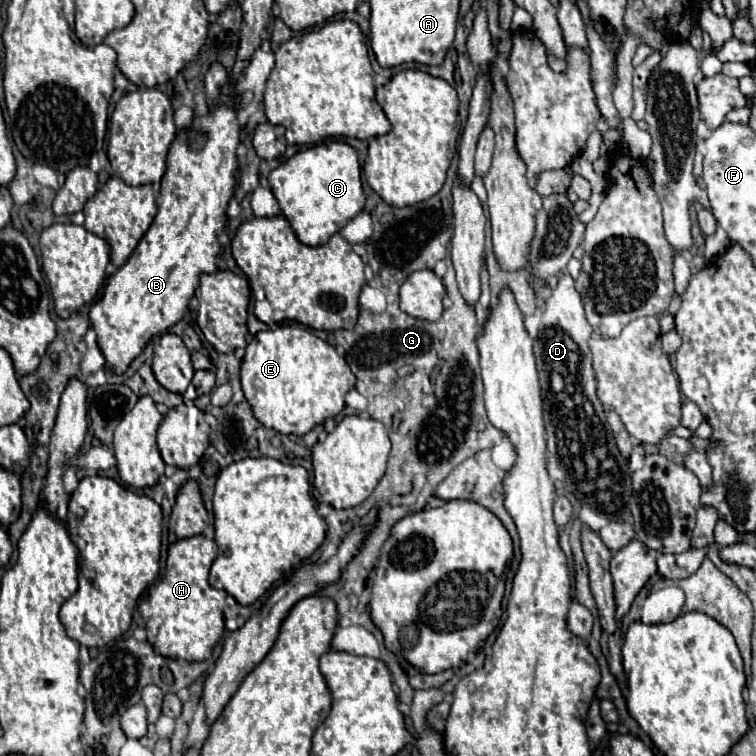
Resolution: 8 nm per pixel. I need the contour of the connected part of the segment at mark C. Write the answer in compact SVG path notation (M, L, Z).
M324 141L320 145L300 149L292 159L268 175L270 189L280 203L282 215L288 219L298 239L310 247L326 243L364 209L366 197L360 179L358 153L342 141Z

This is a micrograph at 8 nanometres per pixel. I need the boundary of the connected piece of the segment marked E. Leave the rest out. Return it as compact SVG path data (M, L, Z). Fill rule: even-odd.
M282 325L276 331L268 329L254 335L242 359L240 381L242 381L242 391L246 395L246 401L254 411L254 417L264 427L276 429L278 433L286 433L286 435L290 433L304 435L314 425L322 423L328 417L336 417L344 409L344 395L354 387L356 377L352 375L344 357L340 357L332 345L318 339L302 325Z

